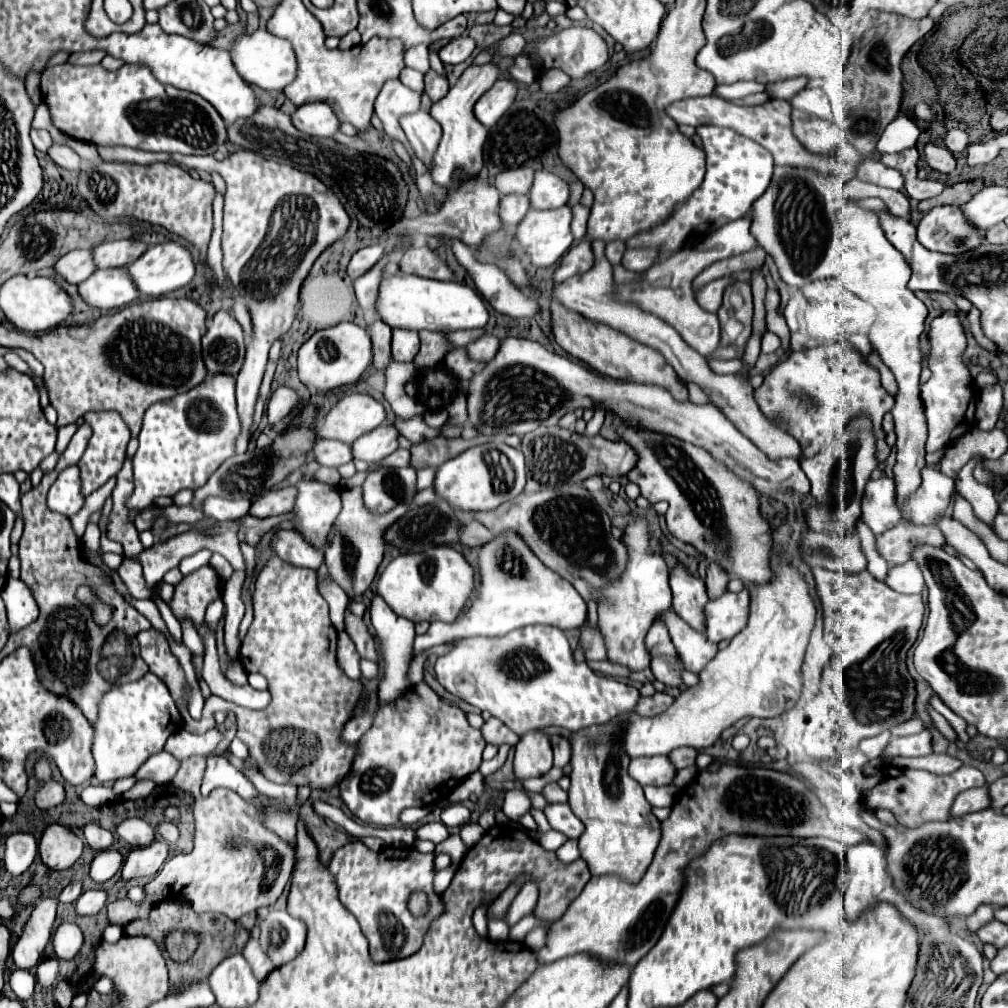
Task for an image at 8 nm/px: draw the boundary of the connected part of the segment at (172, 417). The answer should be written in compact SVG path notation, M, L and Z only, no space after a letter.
M214 375L204 379L198 387L162 403L154 403L144 413L144 423L140 431L140 447L134 455L134 493L126 501L130 509L146 509L152 505L154 497L172 497L182 489L202 487L210 475L230 457L236 455L236 439L242 431L242 423L236 411L234 397L234 377L232 375Z

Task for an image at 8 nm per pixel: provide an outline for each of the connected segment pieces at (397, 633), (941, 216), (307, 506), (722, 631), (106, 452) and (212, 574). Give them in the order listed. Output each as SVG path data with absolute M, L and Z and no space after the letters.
M380 595L372 597L370 617L372 617L372 627L376 629L376 635L380 639L380 647L382 647L384 673L382 673L382 679L378 685L378 697L380 697L380 705L386 705L386 703L392 703L394 699L398 699L404 691L408 691L412 687L406 679L406 671L410 667L410 655L412 655L412 643L414 643L414 623L394 615L394 611L386 605L386 601Z
M956 205L934 207L918 221L918 243L930 251L962 255L984 243L984 231L976 231L964 219L964 213Z
M300 481L296 487L298 497L294 507L294 525L310 545L324 549L326 535L342 509L342 489L320 481Z
M742 589L740 593L724 593L722 597L708 601L706 605L706 635L710 641L718 643L722 639L732 639L742 627L750 613L750 593Z
M116 411L86 413L84 419L92 423L92 431L94 431L82 459L78 461L80 479L82 479L82 495L88 497L92 491L102 487L112 475L116 475L120 471L120 467L126 459L126 445L130 441L130 431L128 431L126 423L122 421L122 417Z
M204 565L174 585L174 597L168 607L178 621L190 619L198 629L204 621L206 607L214 599L220 599L220 591L222 579L218 579L218 573L210 565Z

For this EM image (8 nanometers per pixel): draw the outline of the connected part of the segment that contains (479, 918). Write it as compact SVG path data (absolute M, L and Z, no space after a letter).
M478 907L474 911L474 929L478 929L480 935L484 935L484 939L488 937L488 927L486 927L486 909L488 907Z

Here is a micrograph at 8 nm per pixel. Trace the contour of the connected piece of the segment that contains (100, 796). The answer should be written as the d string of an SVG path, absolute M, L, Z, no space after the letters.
M88 785L82 793L80 793L80 801L88 807L102 807L110 801L116 801L118 795L112 793L110 785Z

